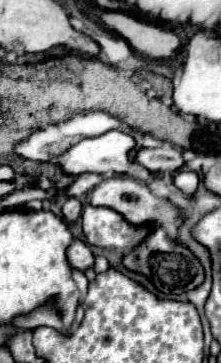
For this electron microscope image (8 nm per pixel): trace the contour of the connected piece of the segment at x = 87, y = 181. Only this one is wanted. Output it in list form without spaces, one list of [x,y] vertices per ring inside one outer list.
[[[79,174],[79,176],[65,188],[65,194],[67,194],[67,196],[75,196],[75,198],[87,196],[103,178],[105,178],[105,176],[101,176],[101,174]]]

